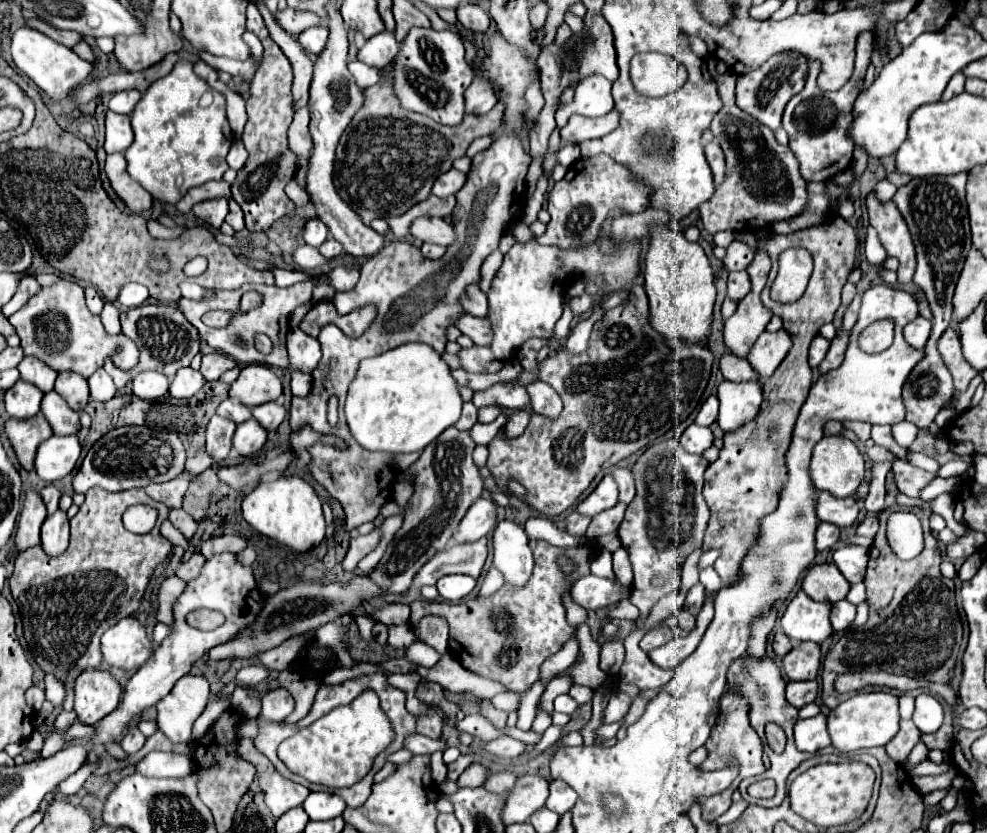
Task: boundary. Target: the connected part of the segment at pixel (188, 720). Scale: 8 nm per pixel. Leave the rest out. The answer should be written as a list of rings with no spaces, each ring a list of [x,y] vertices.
[[[184,675],[174,689],[156,705],[158,729],[172,741],[184,743],[190,739],[192,725],[206,707],[210,685],[204,677]]]

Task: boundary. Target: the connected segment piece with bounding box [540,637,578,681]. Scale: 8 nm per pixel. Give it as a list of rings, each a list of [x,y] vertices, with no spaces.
[[[574,637],[562,651],[558,651],[554,657],[544,661],[544,665],[540,669],[540,679],[544,679],[544,681],[554,679],[560,671],[564,671],[566,667],[570,667],[576,661],[576,655],[578,655],[578,641]]]

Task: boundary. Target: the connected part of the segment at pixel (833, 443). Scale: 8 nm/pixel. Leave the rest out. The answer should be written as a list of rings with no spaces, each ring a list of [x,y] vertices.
[[[822,437],[820,443],[814,445],[812,463],[810,463],[810,477],[818,491],[828,491],[834,497],[850,497],[856,493],[858,485],[864,479],[866,463],[858,449],[858,445],[846,437]]]

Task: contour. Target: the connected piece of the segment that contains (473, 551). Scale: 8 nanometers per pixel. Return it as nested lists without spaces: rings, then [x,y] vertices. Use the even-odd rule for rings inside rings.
[[[486,537],[474,541],[474,543],[462,543],[462,545],[450,545],[448,549],[434,555],[414,577],[414,587],[424,585],[436,585],[436,581],[450,573],[464,573],[472,575],[474,579],[480,577],[484,561],[488,557],[488,545]]]

